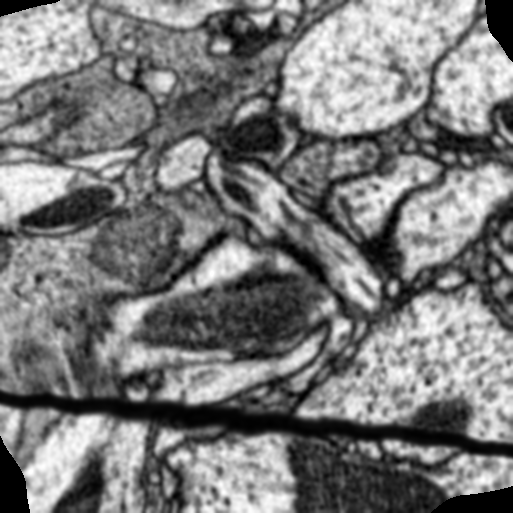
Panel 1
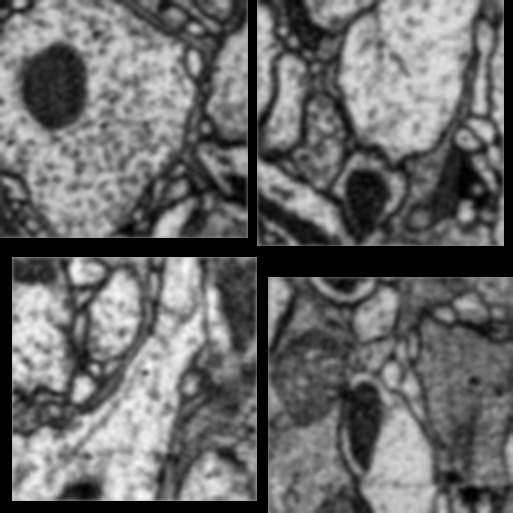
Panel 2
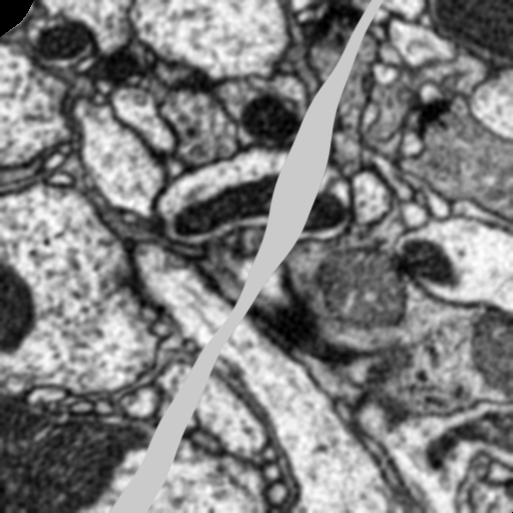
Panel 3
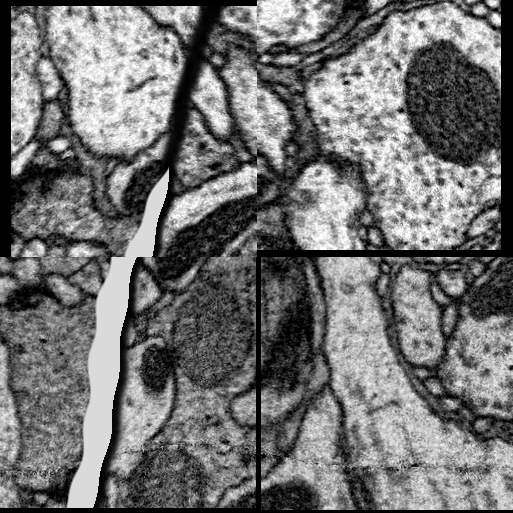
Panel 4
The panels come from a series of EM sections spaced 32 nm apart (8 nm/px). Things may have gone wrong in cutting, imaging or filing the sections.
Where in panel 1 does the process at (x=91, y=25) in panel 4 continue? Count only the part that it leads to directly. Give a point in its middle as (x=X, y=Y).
(x=356, y=70)

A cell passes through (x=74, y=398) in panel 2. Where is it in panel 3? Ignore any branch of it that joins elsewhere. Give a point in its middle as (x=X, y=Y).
(x=277, y=494)

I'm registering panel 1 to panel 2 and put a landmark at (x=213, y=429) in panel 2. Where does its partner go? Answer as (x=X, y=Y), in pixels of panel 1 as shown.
(x=91, y=373)

